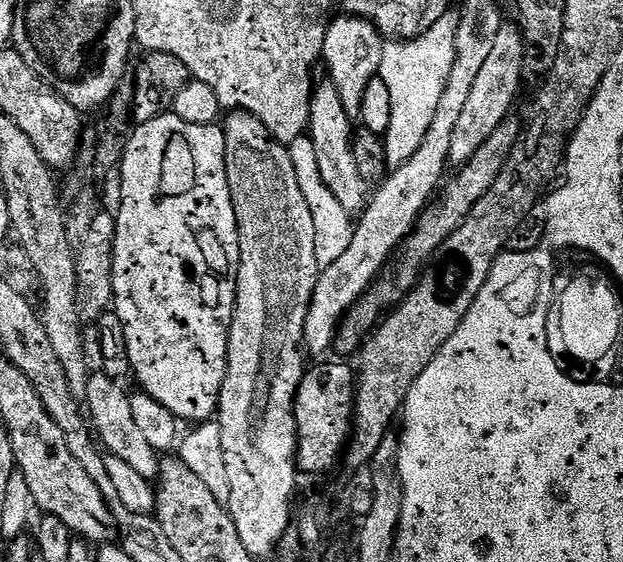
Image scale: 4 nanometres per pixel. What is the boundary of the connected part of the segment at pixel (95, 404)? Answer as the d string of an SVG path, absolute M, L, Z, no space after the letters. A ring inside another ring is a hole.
M92 375L87 381L85 404L89 411L90 423L101 441L102 447L109 448L112 457L123 459L145 479L150 482L154 481L159 474L160 457L155 448L149 446L149 441L145 439L145 434L137 426L136 419L133 418L133 406L129 392L122 388L122 383L116 382L110 376L98 375Z

